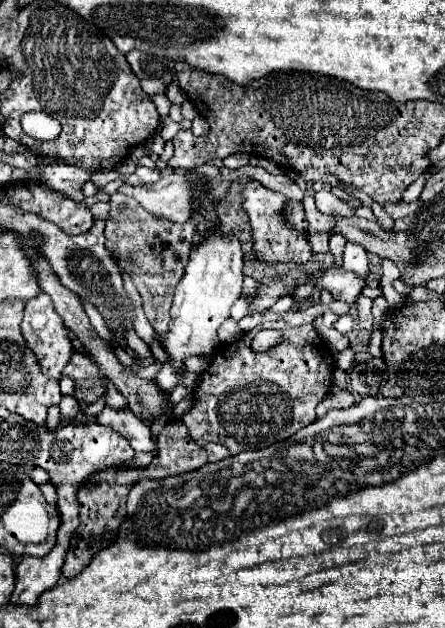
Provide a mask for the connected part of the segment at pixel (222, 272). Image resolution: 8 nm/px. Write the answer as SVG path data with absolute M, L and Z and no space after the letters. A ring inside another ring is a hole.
M220 229L208 231L206 237L192 247L190 261L186 265L184 277L176 285L174 303L172 303L172 321L170 331L164 337L158 337L160 345L170 353L172 361L164 363L162 371L156 377L156 383L166 393L172 391L182 379L180 367L182 359L188 355L198 355L206 351L216 351L220 341L216 329L220 323L230 317L230 307L242 293L242 249L234 235L224 235Z

